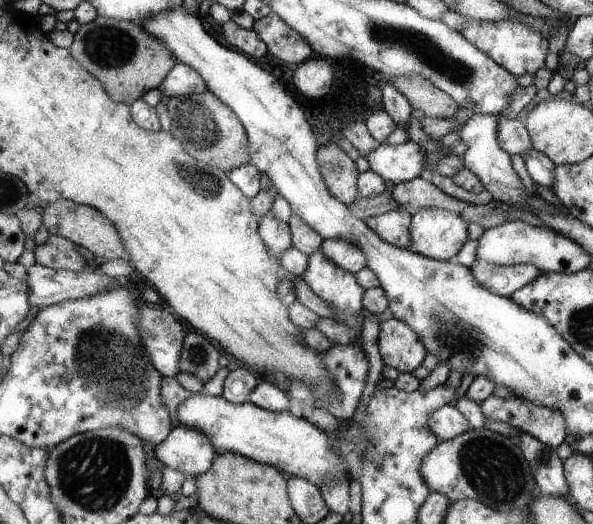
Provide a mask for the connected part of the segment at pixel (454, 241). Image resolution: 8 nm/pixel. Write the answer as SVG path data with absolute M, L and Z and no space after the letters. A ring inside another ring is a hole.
M421 209L411 216L407 249L436 261L450 261L469 240L467 227L456 209Z

